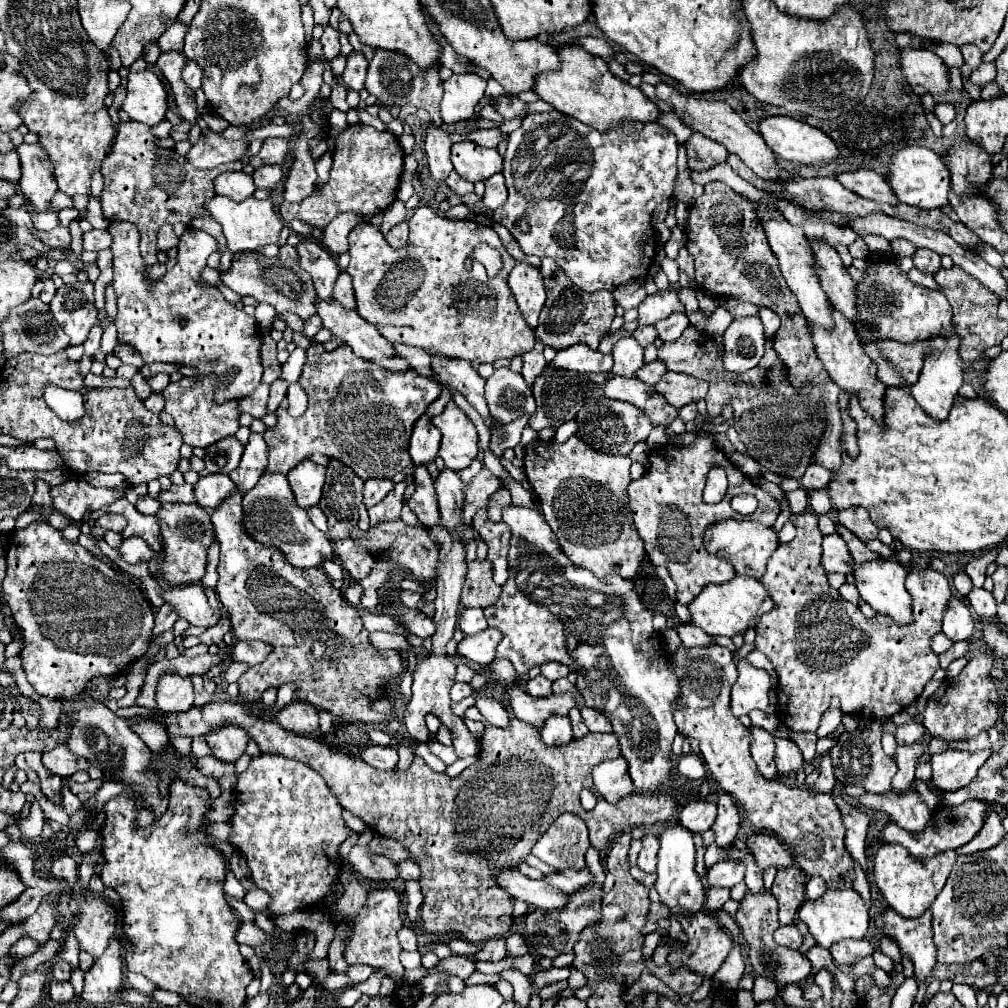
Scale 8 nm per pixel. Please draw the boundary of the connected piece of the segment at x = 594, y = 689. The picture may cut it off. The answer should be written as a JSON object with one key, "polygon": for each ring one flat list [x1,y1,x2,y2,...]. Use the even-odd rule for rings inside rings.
{"polygon":[[510,505,510,507,504,507,504,523,510,525,512,529,512,539,510,539,510,555,508,555,508,563,510,563,510,579,506,581,506,585,502,587,502,593,498,597,498,601,490,607,484,609,484,615,488,619,488,627,494,627,502,633,502,641,498,643,496,647,496,659,508,659,514,667,516,667,516,673,518,675,526,675,530,667,534,665,542,665,546,661,558,661,558,663,564,663,568,665,576,675,578,675,578,691,582,693,584,697,584,703,590,707,590,709,598,709,606,715,606,719,610,719,612,723,612,729,614,729,614,735,618,737,618,743,620,743,620,753,622,757,628,761,628,767,630,767,630,777,634,781,634,787,640,791,640,793,654,793,654,791,662,791,662,789,670,789,674,785,674,777,672,777,672,761,668,759,670,753,672,753,672,741,678,733,678,727,674,723,674,717,672,717,672,703,678,699,680,695,680,685,678,685,678,675,670,669,670,659,668,659,668,651,662,647,662,637,660,633,654,631,652,627,652,613,642,605,636,589,634,589,634,581,632,579,624,579,620,575,606,575,606,577,596,577,596,575,590,575,588,569,582,569,578,565,574,565,560,549,558,545,558,539,556,535,552,533,552,529,548,527,548,523,544,521,544,517,534,511,534,509,528,509,528,507,516,507,516,505]]}

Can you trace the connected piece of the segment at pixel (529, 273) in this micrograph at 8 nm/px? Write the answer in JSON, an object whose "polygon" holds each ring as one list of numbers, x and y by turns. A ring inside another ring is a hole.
{"polygon":[[516,263,508,277,508,285,516,297,516,303,530,329,536,329,538,315,546,301,546,291,542,283,542,273,526,263]]}

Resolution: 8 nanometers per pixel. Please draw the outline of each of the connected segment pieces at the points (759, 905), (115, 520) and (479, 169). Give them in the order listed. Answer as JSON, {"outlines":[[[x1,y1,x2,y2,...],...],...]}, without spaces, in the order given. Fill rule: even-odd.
{"outlines":[[[770,891,766,893,748,893,742,903,740,909,736,913,736,923,748,943,748,965,752,967,752,971,760,977,768,977,772,981,776,981,778,985,788,985,788,983,800,983,802,979,806,979,812,971,810,961,804,959,802,953,790,951,780,947,778,943,774,943,774,931,780,927,778,923,778,913,776,913,776,899,772,897]],[[116,513,102,515,96,523,98,523,102,529,110,529,110,531,114,531,114,533,122,533,124,527,126,527,126,519,124,519,124,515,116,515]],[[470,141,452,145,452,165,454,171,470,183,486,181,488,177,502,173,502,157,498,149,484,149]]]}

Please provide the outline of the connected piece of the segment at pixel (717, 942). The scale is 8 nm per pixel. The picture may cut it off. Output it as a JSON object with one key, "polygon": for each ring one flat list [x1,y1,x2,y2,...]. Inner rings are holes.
{"polygon":[[710,913,698,915,698,919,690,919,690,923,684,923,682,927,684,927,684,933,688,935,688,945,680,951,680,957,668,957,668,965,672,967,672,973,686,967,688,971,698,973,704,979,710,979,718,971,718,967,724,963,724,959,728,957,728,953,732,949,730,935,720,929,716,917]]}

